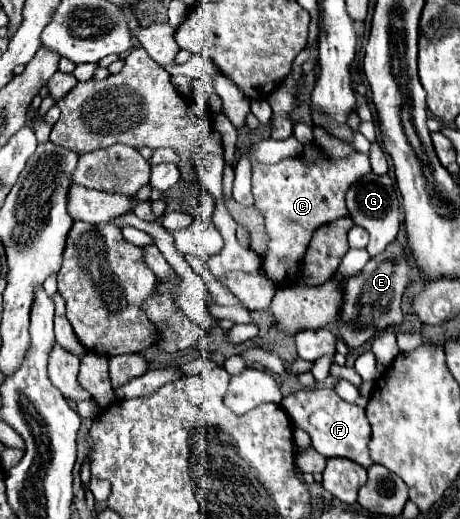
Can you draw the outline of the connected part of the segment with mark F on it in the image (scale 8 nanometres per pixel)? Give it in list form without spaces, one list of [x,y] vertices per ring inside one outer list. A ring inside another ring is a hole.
[[[317,387],[317,389],[301,389],[297,393],[287,395],[281,401],[281,407],[287,411],[295,427],[301,427],[309,433],[313,447],[323,457],[345,457],[355,463],[361,463],[361,467],[369,469],[373,465],[373,459],[369,455],[369,441],[371,441],[371,427],[369,419],[365,415],[363,407],[351,405],[343,401],[335,389],[331,387]]]

